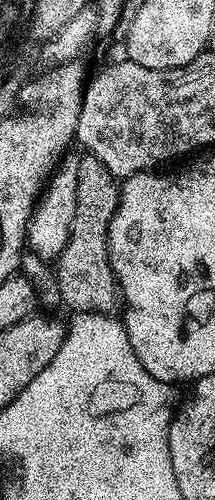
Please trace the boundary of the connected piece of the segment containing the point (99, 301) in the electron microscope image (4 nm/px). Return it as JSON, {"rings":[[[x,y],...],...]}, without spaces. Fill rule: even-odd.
{"rings":[[[88,155],[79,160],[79,195],[75,195],[75,223],[71,223],[71,239],[55,262],[57,293],[77,313],[112,314],[122,294],[116,274],[109,262],[109,228],[119,200],[118,182]]]}

